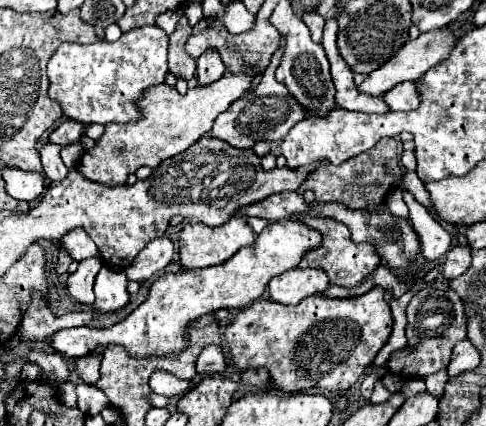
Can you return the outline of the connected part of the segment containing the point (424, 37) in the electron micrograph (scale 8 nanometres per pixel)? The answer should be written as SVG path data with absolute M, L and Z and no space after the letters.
M439 28L439 30L431 30L431 32L425 32L421 34L417 40L409 40L405 42L405 46L399 50L399 54L395 54L389 62L385 62L383 66L379 66L379 70L373 70L361 84L359 84L359 90L363 94L369 94L369 96L383 96L387 90L391 90L395 84L399 82L405 82L405 80L419 80L429 68L437 66L439 62L443 62L451 48L455 44L455 38L453 38L453 32L449 28Z

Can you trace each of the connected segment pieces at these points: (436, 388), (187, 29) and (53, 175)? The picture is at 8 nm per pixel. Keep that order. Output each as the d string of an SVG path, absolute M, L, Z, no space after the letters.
M443 370L439 374L429 374L423 382L427 386L427 392L439 398L443 394L443 388L445 388L445 382L447 382L447 370Z
M181 16L179 22L177 22L175 32L169 36L169 58L167 58L167 64L169 64L169 72L175 78L183 78L183 80L191 80L195 76L195 70L197 70L195 58L185 54L185 48L183 48L187 38L189 38L189 34L191 34L191 26L187 22L187 16Z
M45 144L43 148L41 148L41 164L43 164L43 168L45 168L45 174L53 180L53 182L59 182L59 180L63 180L65 176L67 176L67 166L63 166L63 160L61 160L61 156L59 156L59 146L57 144Z

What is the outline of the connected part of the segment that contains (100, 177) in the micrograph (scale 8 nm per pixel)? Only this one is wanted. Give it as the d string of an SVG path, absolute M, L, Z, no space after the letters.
M225 72L221 80L209 86L189 88L185 96L179 96L179 92L167 84L149 88L145 92L145 98L139 102L139 108L143 110L143 120L135 124L105 124L103 136L95 142L95 148L87 150L81 156L81 160L77 162L77 170L93 182L105 186L119 186L125 184L127 176L135 174L135 170L141 166L157 168L163 160L181 154L205 132L209 132L215 118L247 92L253 82L251 78L251 72Z

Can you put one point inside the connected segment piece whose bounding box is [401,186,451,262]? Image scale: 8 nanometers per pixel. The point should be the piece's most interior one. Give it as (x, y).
(435, 240)

